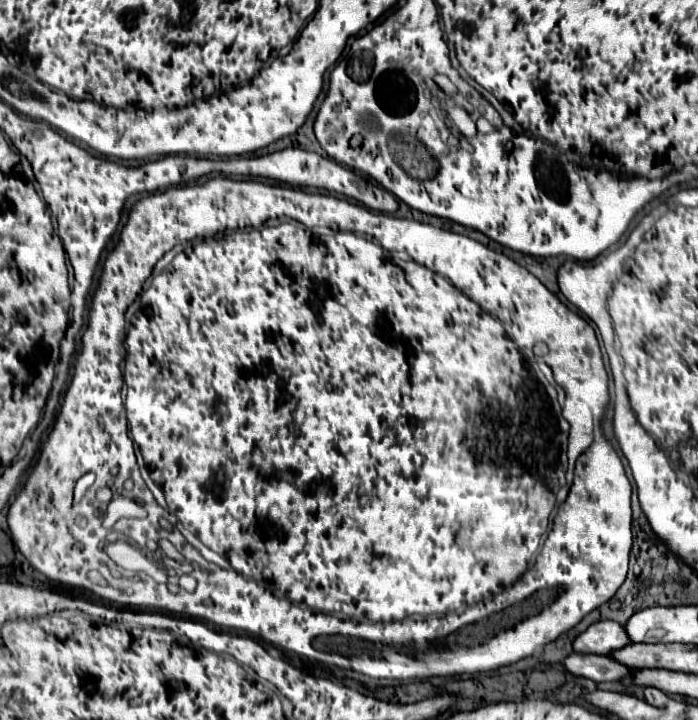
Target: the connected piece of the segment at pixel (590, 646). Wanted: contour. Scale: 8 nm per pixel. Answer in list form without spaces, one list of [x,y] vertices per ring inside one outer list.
[[[602,620],[592,626],[574,640],[574,652],[592,652],[608,656],[614,650],[620,650],[624,646],[632,644],[630,636],[626,634],[626,628],[614,620]]]

